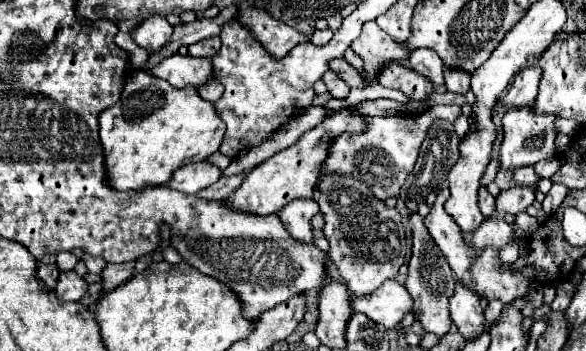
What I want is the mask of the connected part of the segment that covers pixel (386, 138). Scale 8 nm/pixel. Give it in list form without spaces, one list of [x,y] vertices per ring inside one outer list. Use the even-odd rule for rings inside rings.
[[[434,106],[422,114],[408,114],[408,116],[368,116],[368,132],[364,134],[344,134],[338,136],[332,146],[328,160],[322,166],[322,176],[326,174],[350,174],[366,182],[376,198],[386,200],[390,196],[398,196],[400,188],[404,186],[406,178],[414,170],[414,162],[420,154],[420,146],[426,138],[428,128],[434,120],[444,118],[454,122],[460,116],[460,106]]]

